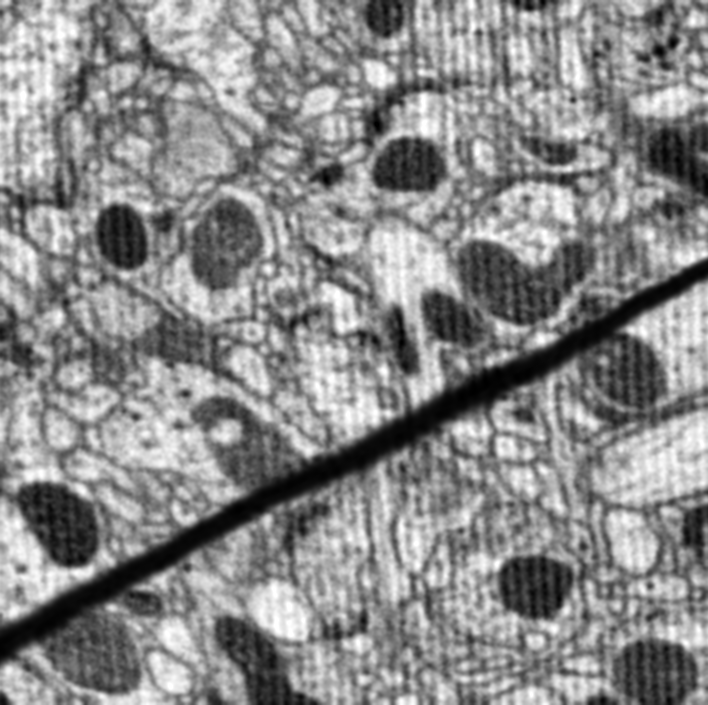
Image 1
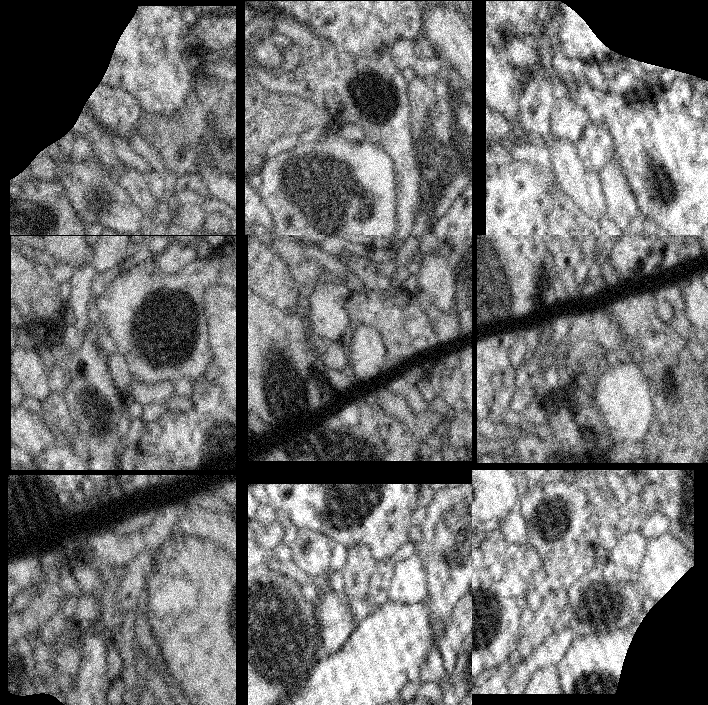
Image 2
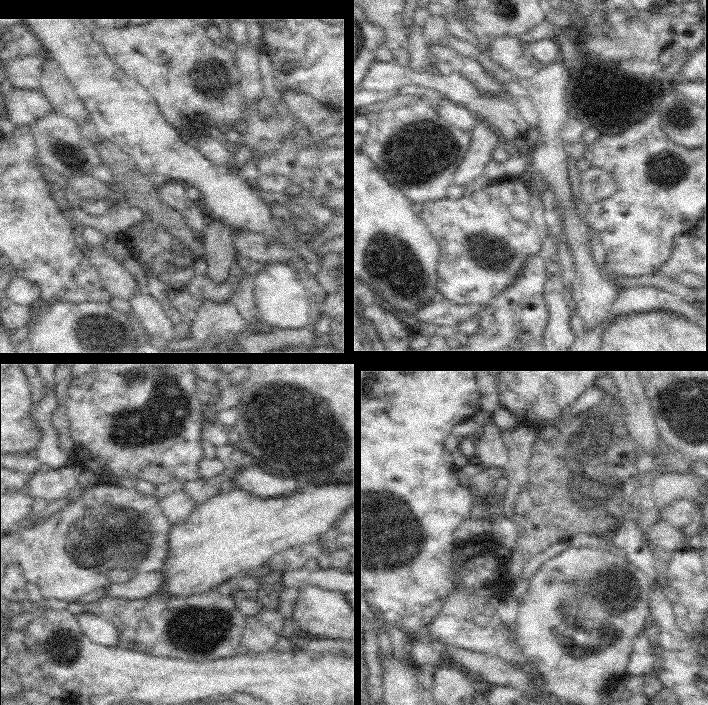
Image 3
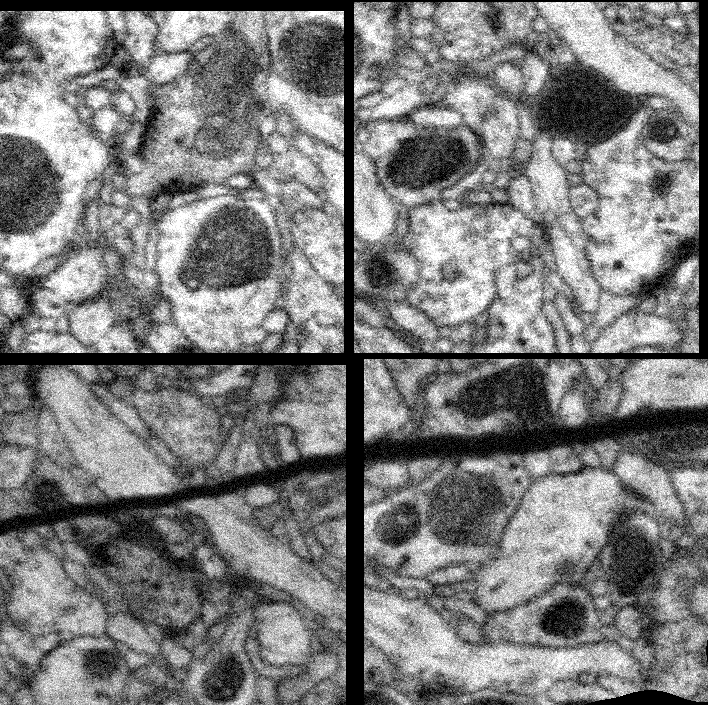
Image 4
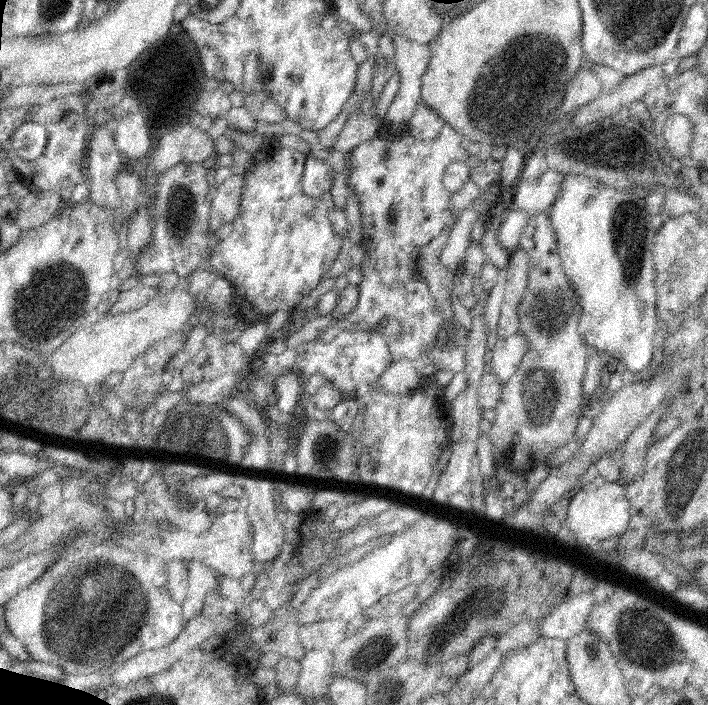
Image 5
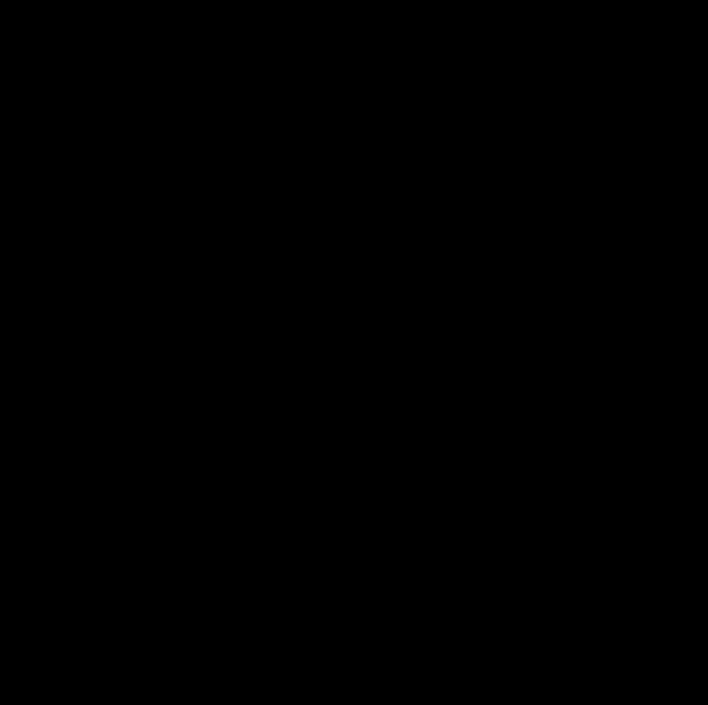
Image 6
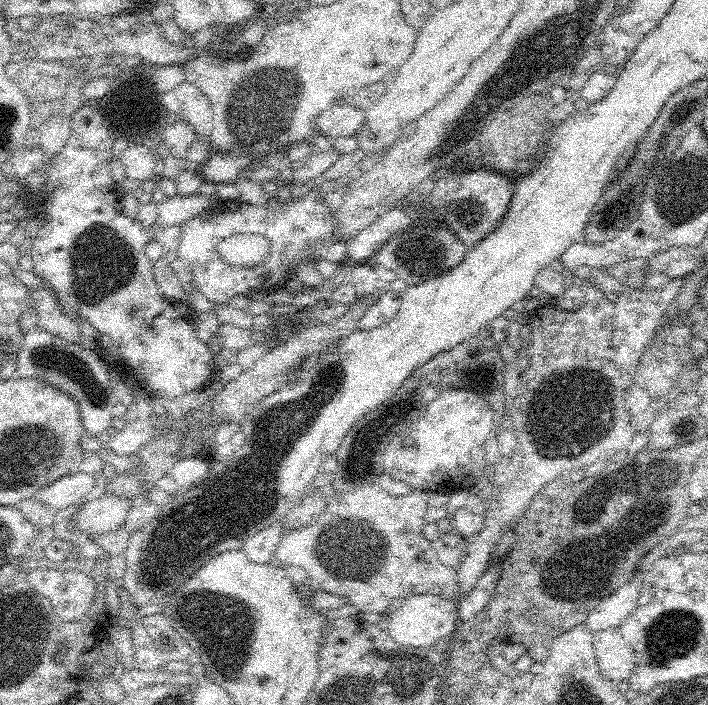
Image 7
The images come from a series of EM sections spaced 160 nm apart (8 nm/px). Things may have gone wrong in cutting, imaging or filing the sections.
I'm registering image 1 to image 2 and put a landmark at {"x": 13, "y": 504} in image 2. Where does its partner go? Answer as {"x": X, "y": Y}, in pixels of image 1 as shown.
{"x": 630, "y": 100}

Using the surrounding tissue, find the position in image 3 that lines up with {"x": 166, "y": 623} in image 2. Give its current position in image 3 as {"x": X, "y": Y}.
{"x": 691, "y": 318}

